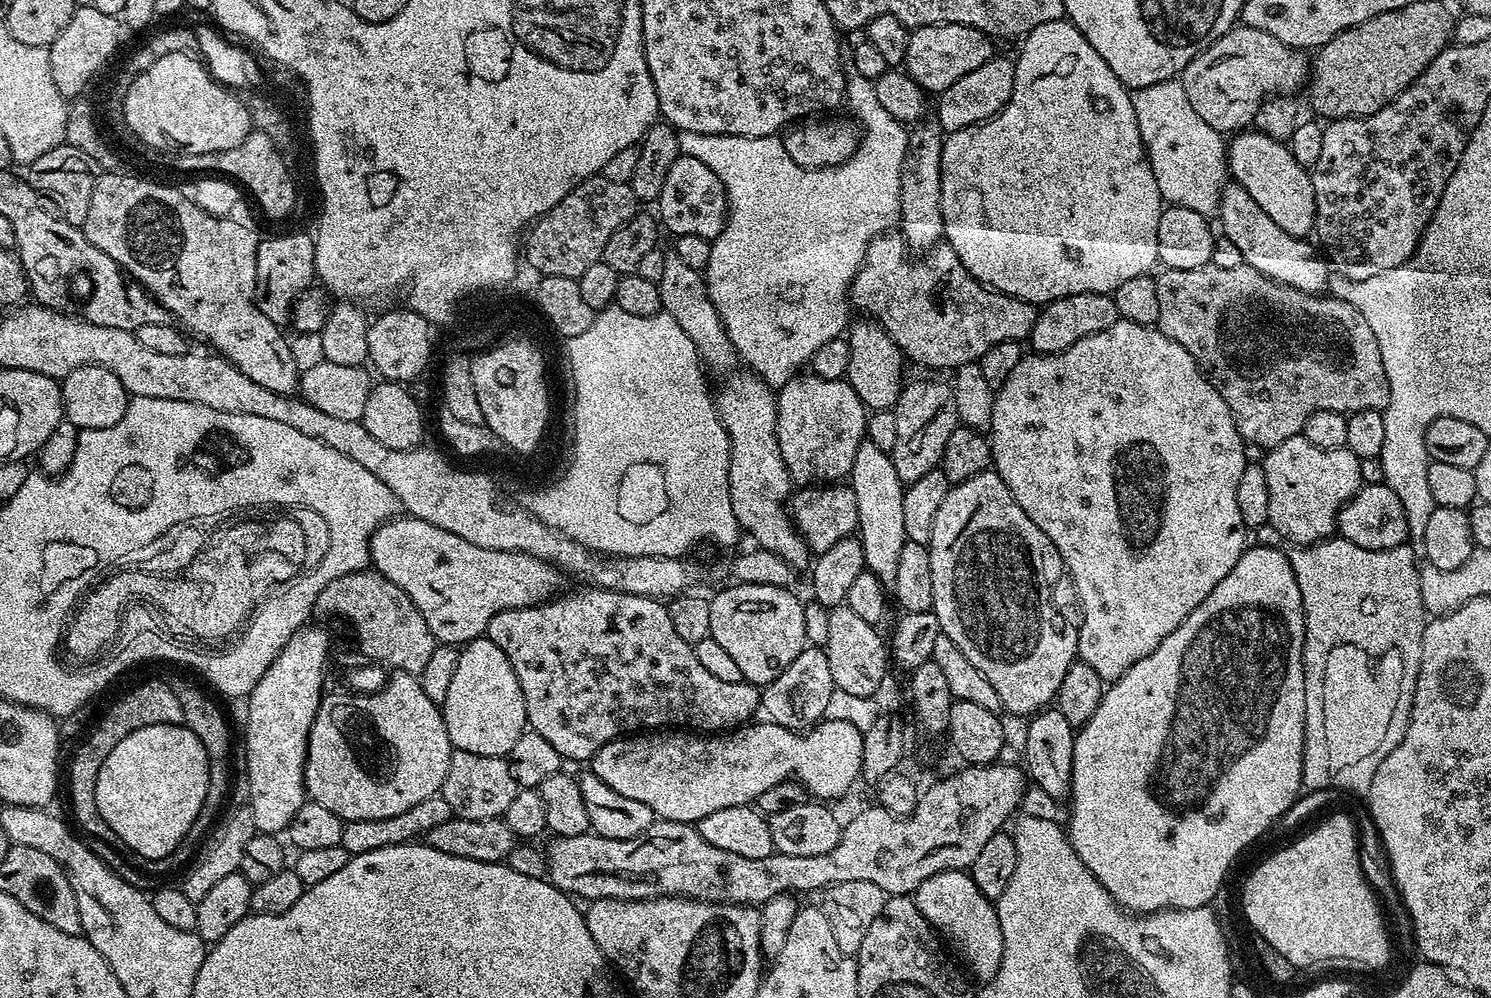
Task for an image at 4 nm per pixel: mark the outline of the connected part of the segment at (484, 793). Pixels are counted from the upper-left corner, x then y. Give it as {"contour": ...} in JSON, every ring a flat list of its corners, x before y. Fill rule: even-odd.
{"contour":[[453,751,439,795,444,796,446,802,450,802,453,816,475,820,482,818,498,820,503,817,506,806,514,802,517,791,516,779,505,757]]}

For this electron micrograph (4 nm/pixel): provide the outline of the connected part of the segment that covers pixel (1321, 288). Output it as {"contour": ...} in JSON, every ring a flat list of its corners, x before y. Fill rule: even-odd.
{"contour":[[1235,182,1225,185,1220,195,1221,233,1234,242,1234,246,1241,251,1245,264,1266,274,1279,284,1290,285,1303,292,1323,293,1330,284,1331,273,1329,263,1318,255,1315,245,1308,244,1308,240,1286,233,1274,220,1258,206,1258,202,1250,197,1245,188]]}

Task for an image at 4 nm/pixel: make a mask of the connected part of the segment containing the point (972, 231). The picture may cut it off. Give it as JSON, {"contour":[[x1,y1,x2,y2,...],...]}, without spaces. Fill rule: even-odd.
{"contour":[[1067,18,1055,20,1054,22,1042,22,1042,26,1034,26,1034,30,1030,30,1023,37,1022,43,1024,45,1021,46,1020,53,1014,56,1014,63,1016,65,1014,70,1014,90,1010,94,1004,109,998,115,991,116,989,120,982,120,974,126,966,126,962,130,945,135,944,145,942,146,942,218,944,219,944,240,954,250,954,254,960,259,962,266,966,266,966,270,979,284,984,284,987,288,993,288,995,292,1005,292,1008,296,1025,300,1028,304,1043,306,1051,302,1051,300,1061,300,1070,294,1086,294,1087,292,1115,294,1118,286,1122,286,1124,282,1130,282,1130,278,1149,275,1153,271,1151,268,1157,267,1158,222,1160,221,1160,213,1166,207,1164,201,1160,199,1158,182,1154,178,1154,170,1148,161,1148,154,1144,151,1142,134,1138,130,1138,114,1134,114,1132,92,1121,82,1118,74,1114,74,1114,70,1110,70,1110,66,1106,66,1106,62,1102,62,1102,54,1098,54,1098,50,1094,50,1094,46,1090,46,1090,42,1086,42,1083,34]]}

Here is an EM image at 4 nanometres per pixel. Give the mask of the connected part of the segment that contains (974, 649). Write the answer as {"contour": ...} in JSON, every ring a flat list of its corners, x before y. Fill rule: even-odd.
{"contour":[[989,470,966,482,949,487,942,506,938,506,938,514,934,514,934,530,926,547,930,554,930,579,934,581,934,602,931,612,938,618,941,633,948,636,950,642,954,642,954,646,958,646,958,650,962,650,962,654,966,654,966,658,970,658,970,662,974,662,974,670,981,672,986,678,986,682,990,682,990,686,994,686,994,690,998,690,1000,707,1005,713,1008,711,1013,712,1016,716,1031,718,1037,712,1049,707,1056,699,1056,691,1062,686,1062,678,1066,678,1070,666,1077,663,1078,660,1077,629,1073,625,1071,628,1060,617,1059,610,1052,605,1052,588,1048,584,1054,583,1060,575,1063,577,1066,569,1064,559,1060,557,1058,550,1050,542,1050,538,1046,538,1046,534,1042,534,1042,530,1038,530,1038,526,1034,526,1034,522,1030,522,1030,518,1026,518,1026,510,1022,510,1022,506,1018,506,1014,494,1006,486,1004,479,995,470]]}

